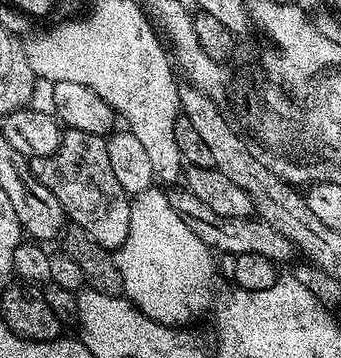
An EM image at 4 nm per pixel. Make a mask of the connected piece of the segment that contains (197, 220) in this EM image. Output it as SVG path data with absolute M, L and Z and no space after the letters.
M179 187L179 189L172 191L170 189L168 198L171 207L186 220L187 224L197 234L201 234L207 244L223 254L264 255L266 259L270 259L275 263L289 262L289 257L295 256L294 245L284 235L280 235L280 231L268 227L268 223L264 223L257 216L229 217L228 215L216 215L216 211L212 211L207 205L200 203L200 199L196 199L196 195L192 195L190 190L185 187Z

